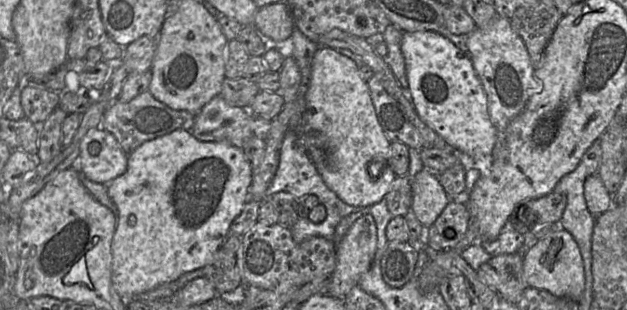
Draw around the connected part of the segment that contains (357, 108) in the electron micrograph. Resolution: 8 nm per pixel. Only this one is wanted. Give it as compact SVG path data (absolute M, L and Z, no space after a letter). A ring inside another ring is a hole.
M319 47L313 57L311 79L305 100L306 111L302 116L302 126L307 125L324 138L325 162L322 169L317 170L326 186L350 206L367 207L379 203L385 198L396 178L387 162L391 142L378 121L368 83L361 78L357 64L336 49ZM376 158L384 158L386 163L380 175L372 177L369 166Z

